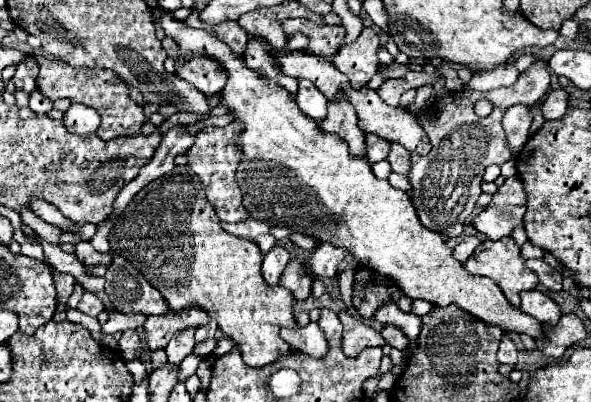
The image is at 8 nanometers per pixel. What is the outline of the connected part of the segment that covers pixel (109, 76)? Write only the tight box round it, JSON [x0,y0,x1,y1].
[33,55,145,141]

